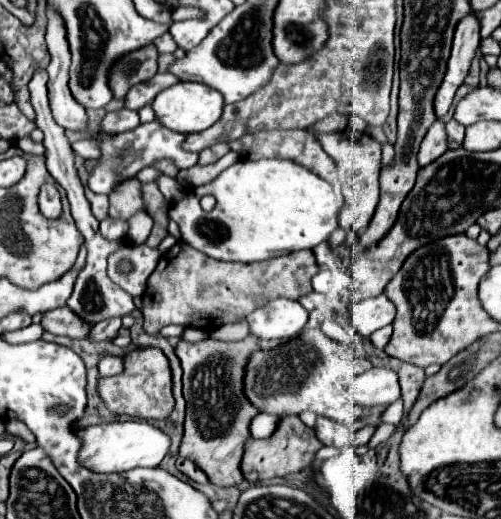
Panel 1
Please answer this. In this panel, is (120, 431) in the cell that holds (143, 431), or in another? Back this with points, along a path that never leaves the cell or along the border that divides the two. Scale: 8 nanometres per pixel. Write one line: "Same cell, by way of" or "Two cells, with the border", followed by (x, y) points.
Same cell, by way of (131, 431)

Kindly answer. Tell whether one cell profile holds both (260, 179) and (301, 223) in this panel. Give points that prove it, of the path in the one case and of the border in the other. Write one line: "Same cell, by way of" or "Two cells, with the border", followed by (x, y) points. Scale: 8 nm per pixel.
Same cell, by way of (278, 202)

